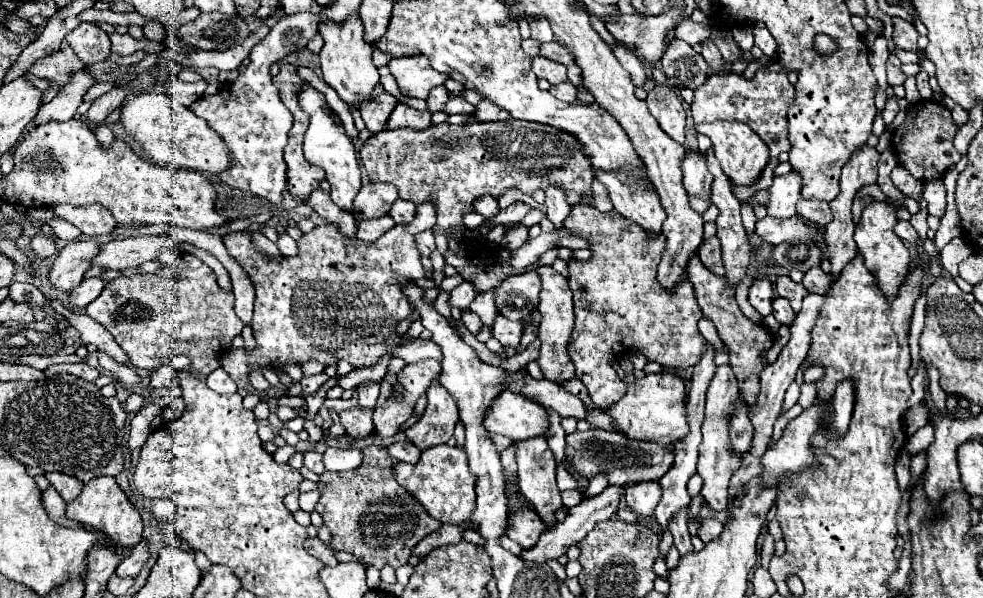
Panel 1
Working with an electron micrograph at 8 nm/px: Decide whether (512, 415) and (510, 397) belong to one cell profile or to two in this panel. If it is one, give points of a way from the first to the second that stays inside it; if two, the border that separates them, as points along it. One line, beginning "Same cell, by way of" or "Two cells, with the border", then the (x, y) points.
Same cell, by way of (512, 406)

